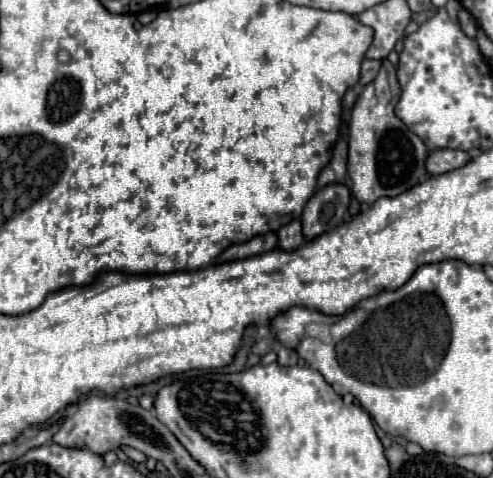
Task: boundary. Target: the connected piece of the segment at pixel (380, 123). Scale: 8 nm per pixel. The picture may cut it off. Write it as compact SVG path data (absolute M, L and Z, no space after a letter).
M384 60L376 80L358 96L348 126L347 173L352 180L352 194L362 204L374 204L380 196L394 198L430 178L430 172L426 170L430 150L394 114L396 104L398 76L394 66Z

